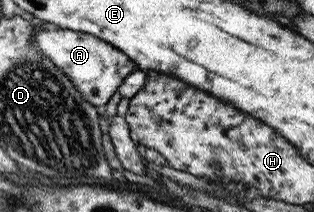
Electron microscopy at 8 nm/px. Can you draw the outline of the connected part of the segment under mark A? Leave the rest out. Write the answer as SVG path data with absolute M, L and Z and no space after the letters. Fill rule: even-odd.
M57 29L37 30L32 37L32 44L37 51L47 58L73 83L79 94L98 109L117 91L121 81L133 70L135 64L117 48L95 38L91 34L77 33L73 30Z

